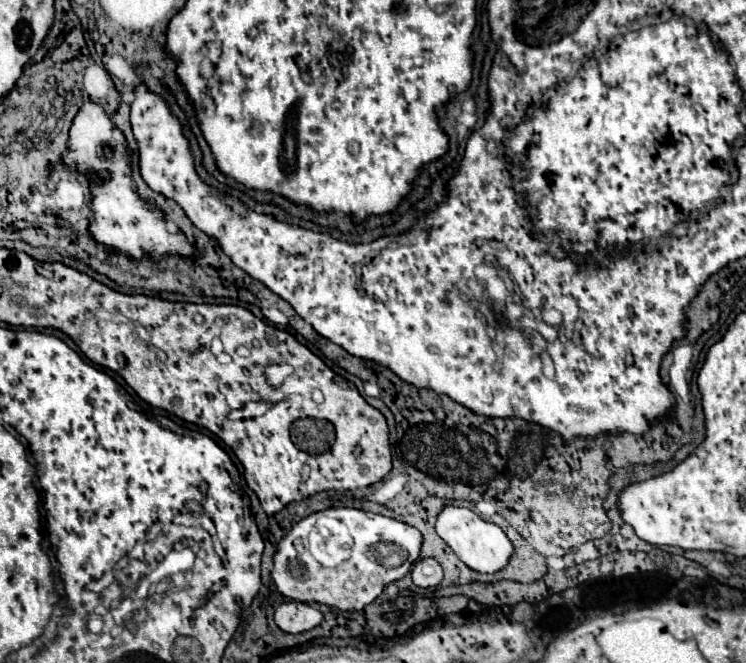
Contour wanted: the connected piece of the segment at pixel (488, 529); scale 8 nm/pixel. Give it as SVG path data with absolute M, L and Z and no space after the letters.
M445 506L439 516L437 516L437 522L435 522L435 532L439 538L445 540L445 544L455 552L459 554L459 560L463 560L469 568L477 570L477 572L487 572L487 574L493 574L497 570L501 570L507 560L511 558L513 554L513 546L509 542L509 538L505 536L505 532L491 524L491 522L485 522L481 520L473 510L469 508L459 508L459 506Z

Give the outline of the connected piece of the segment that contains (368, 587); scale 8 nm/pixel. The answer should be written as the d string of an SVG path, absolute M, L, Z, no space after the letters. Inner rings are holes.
M329 507L329 510L309 514L307 518L297 522L289 534L283 536L273 556L271 578L277 590L291 600L321 602L321 604L335 606L339 610L363 610L383 592L383 588L389 582L403 578L411 570L411 566L419 558L421 542L423 542L421 532L401 520L387 518L383 514L357 510L357 508ZM319 516L331 516L331 518L341 520L349 528L355 540L351 558L345 560L337 568L321 566L309 552L307 536Z

